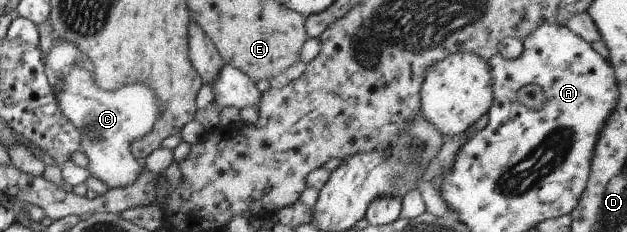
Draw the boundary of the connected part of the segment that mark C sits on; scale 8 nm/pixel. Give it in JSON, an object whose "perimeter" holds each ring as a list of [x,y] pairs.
{"perimeter":[[[52,33],[53,47],[49,55],[44,60],[45,66],[55,71],[55,76],[58,79],[55,88],[56,101],[58,109],[71,121],[77,130],[81,133],[80,150],[82,150],[89,159],[88,167],[91,176],[105,182],[110,188],[123,188],[133,184],[138,176],[141,176],[145,167],[141,167],[137,158],[132,153],[132,142],[140,139],[150,128],[153,128],[158,117],[159,104],[157,97],[148,86],[143,84],[135,84],[135,86],[125,86],[118,91],[102,91],[96,86],[92,79],[92,72],[95,70],[93,62],[88,58],[83,57],[82,52],[74,45],[69,43],[66,38],[57,37]]]}

